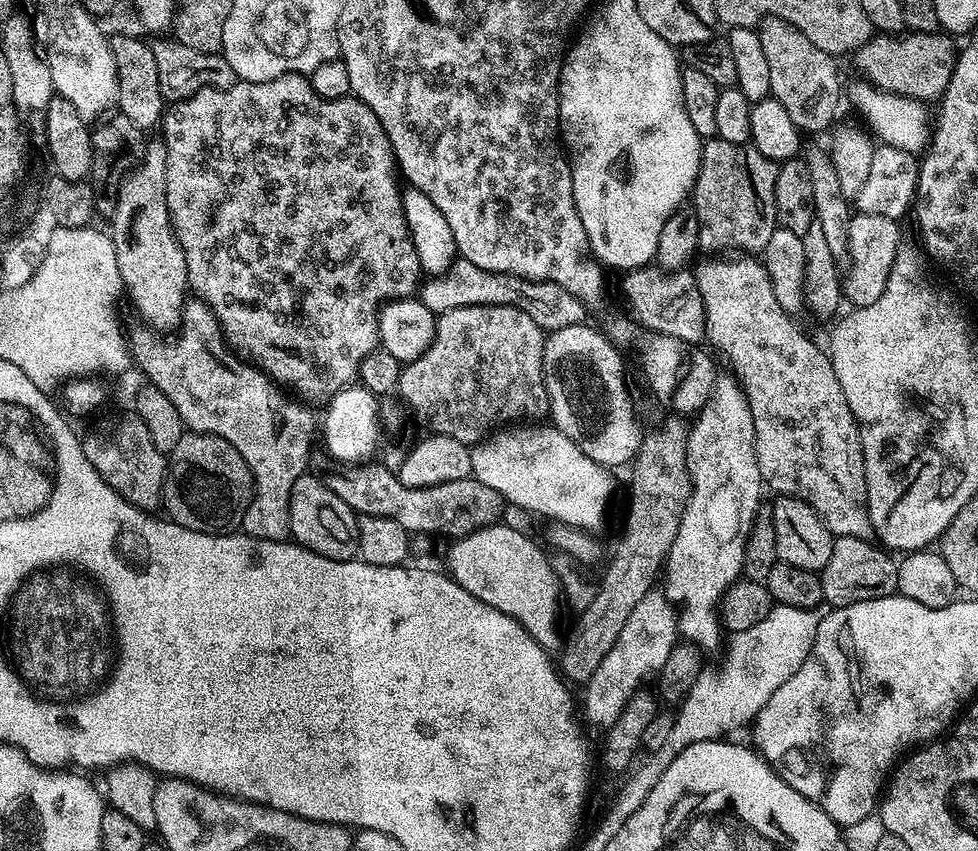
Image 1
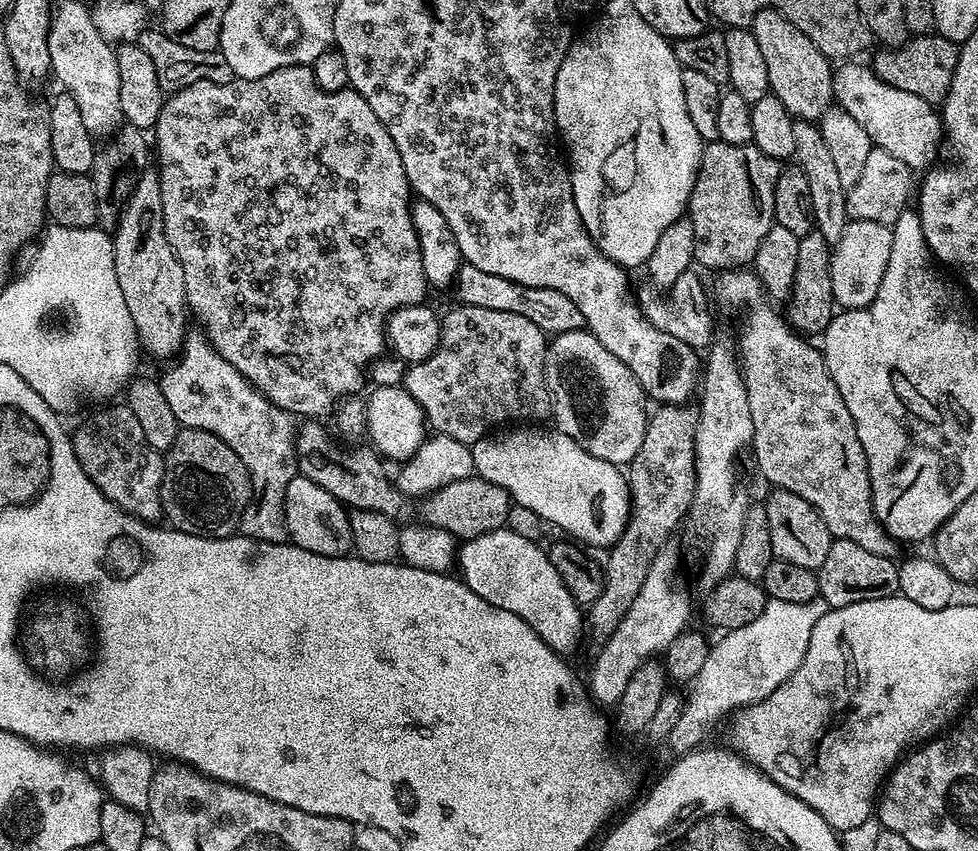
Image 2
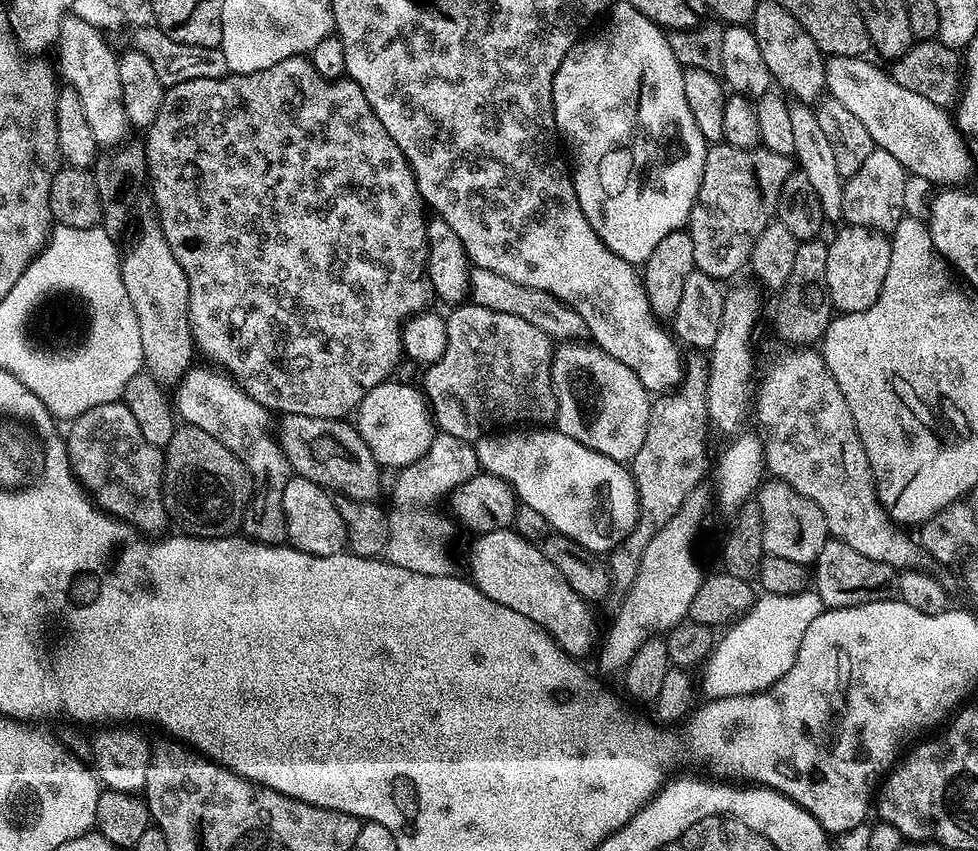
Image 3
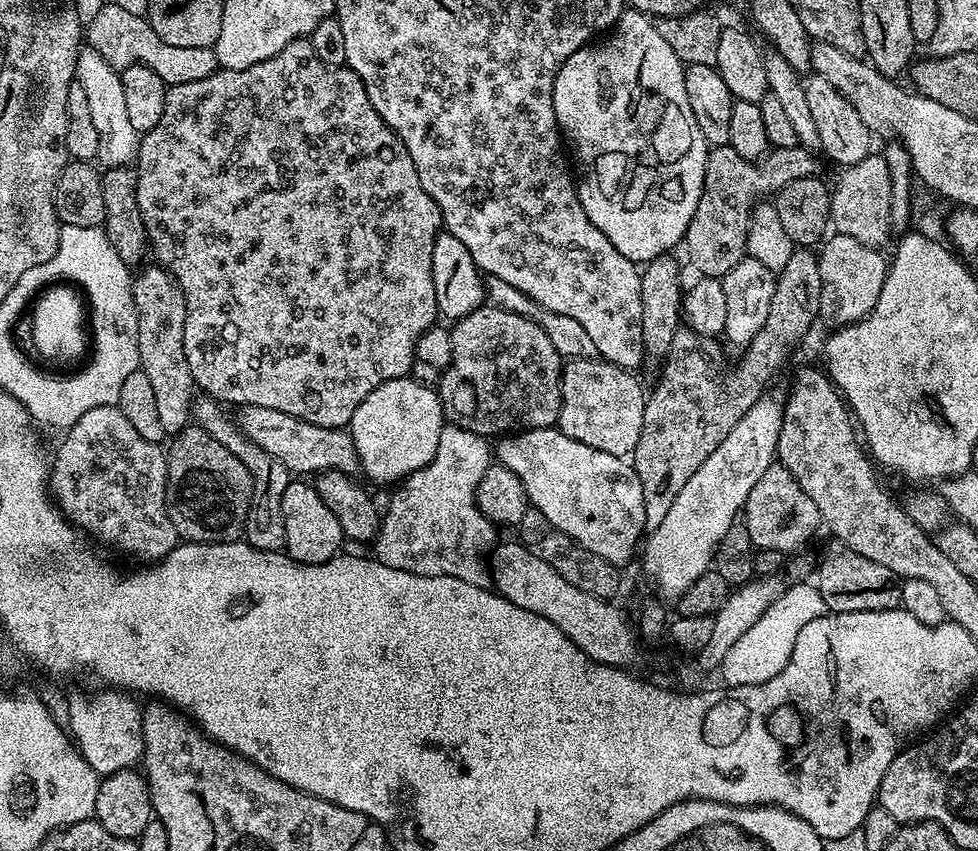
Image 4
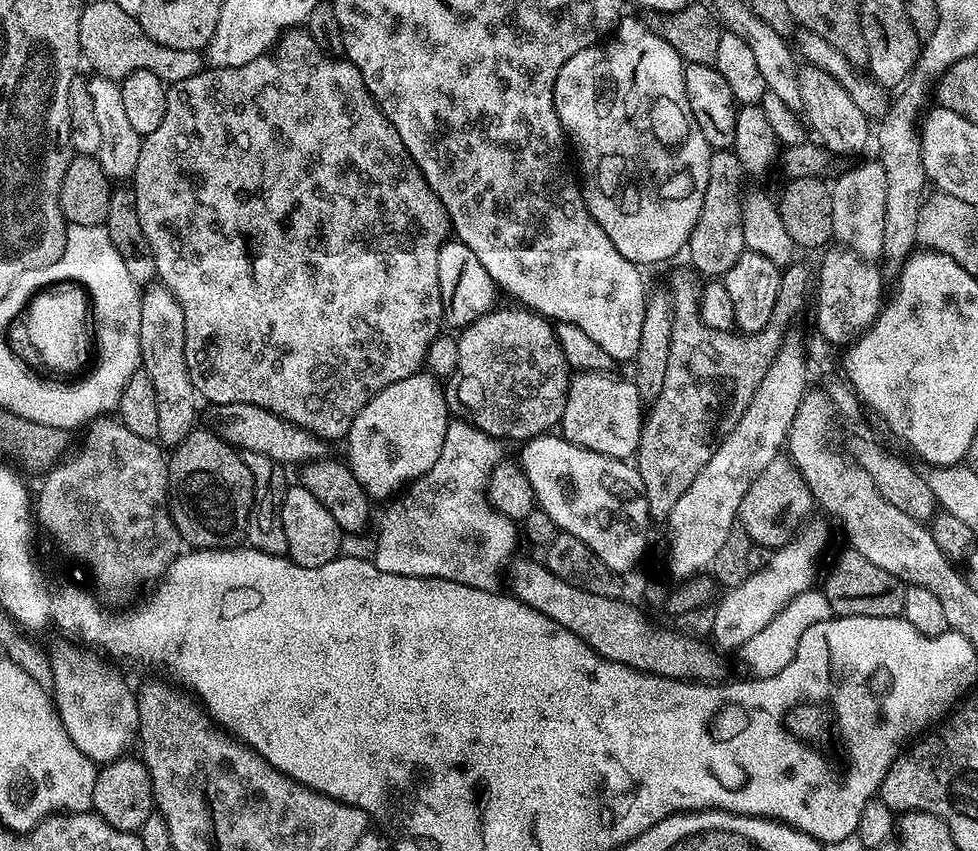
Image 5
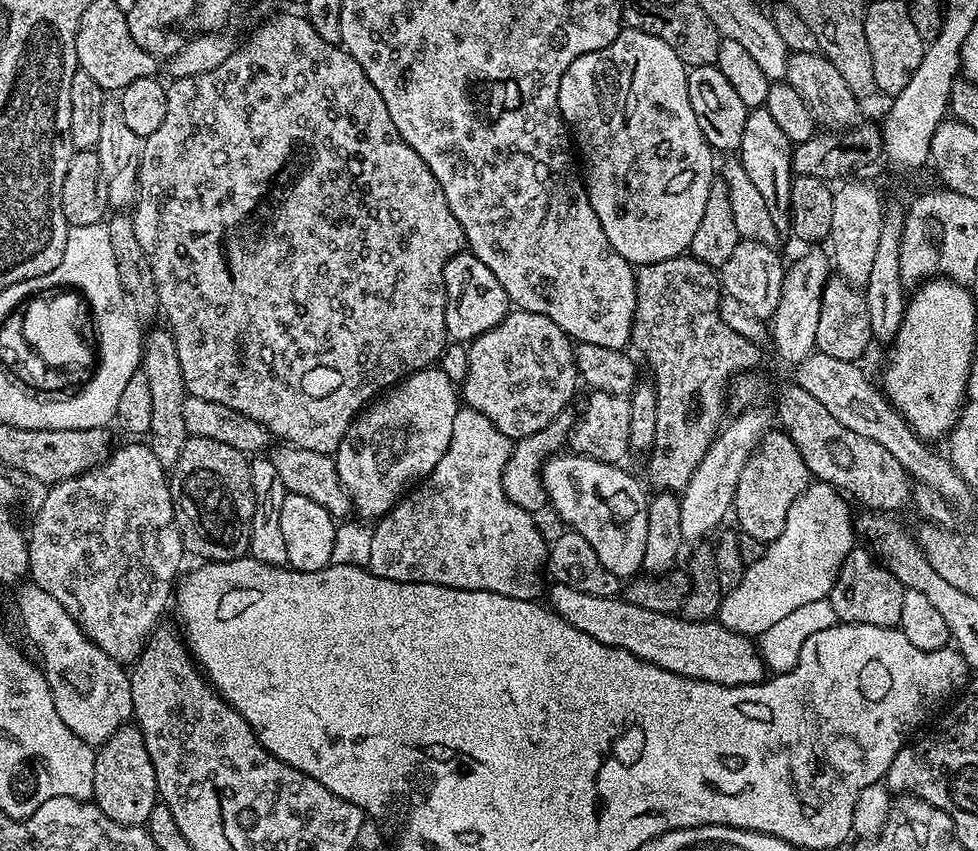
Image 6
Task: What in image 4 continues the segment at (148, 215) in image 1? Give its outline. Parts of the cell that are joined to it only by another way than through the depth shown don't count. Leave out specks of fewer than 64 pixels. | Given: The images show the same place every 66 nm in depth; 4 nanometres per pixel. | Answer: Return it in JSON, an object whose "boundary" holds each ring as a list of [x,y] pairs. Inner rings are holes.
{"boundary":[[[141,267],[132,282],[132,297],[138,314],[139,371],[150,378],[158,414],[165,434],[175,434],[189,427],[194,416],[194,385],[192,371],[186,362],[184,327],[186,326],[186,302],[176,279],[167,268]]]}

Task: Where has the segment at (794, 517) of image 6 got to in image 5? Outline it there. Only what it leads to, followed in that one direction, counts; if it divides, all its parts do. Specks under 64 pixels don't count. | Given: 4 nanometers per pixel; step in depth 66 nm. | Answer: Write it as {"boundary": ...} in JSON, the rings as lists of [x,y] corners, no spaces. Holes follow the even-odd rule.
{"boundary":[[[803,527],[795,538],[775,549],[769,555],[767,563],[753,569],[738,586],[727,589],[714,606],[714,626],[710,634],[715,645],[724,652],[741,649],[746,641],[764,630],[774,615],[784,609],[794,597],[809,591],[815,585],[813,582],[818,570],[818,558],[825,544],[824,527]]]}

